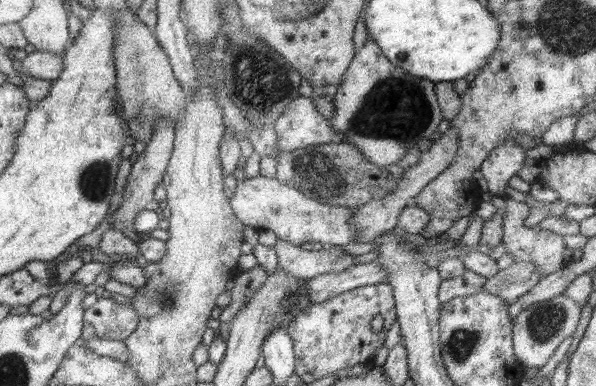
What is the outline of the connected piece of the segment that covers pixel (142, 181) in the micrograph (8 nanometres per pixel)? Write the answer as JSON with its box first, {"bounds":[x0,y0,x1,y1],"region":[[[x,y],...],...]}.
{"bounds":[110,118,174,243],"region":[[[158,118],[158,124],[154,128],[154,133],[148,142],[145,150],[140,154],[133,155],[130,172],[126,178],[126,185],[122,194],[123,202],[112,215],[110,222],[113,223],[112,230],[117,230],[127,238],[138,243],[142,235],[133,228],[134,220],[139,212],[143,210],[157,210],[159,202],[155,201],[153,191],[162,184],[171,155],[174,152],[174,123],[166,118]]]}

